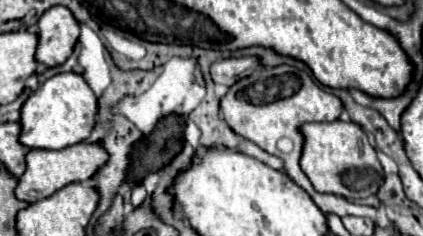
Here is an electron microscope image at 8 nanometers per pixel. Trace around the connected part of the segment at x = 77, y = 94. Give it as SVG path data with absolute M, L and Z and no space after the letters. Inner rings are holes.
M64 72L46 80L38 90L34 90L22 106L22 136L26 148L46 148L62 150L72 144L86 140L94 126L98 114L98 96L92 92L82 74Z

